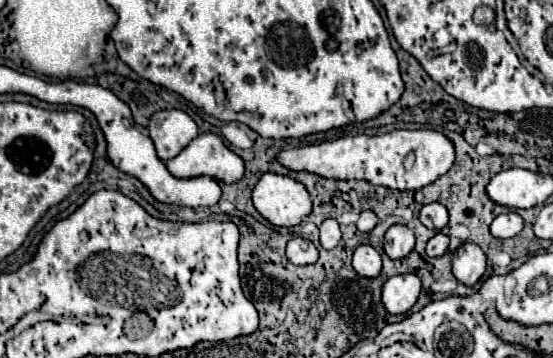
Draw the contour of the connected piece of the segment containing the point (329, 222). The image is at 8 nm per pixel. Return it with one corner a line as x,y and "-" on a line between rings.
326,219
320,225
320,245
324,249
334,249
340,243
340,229
336,219

